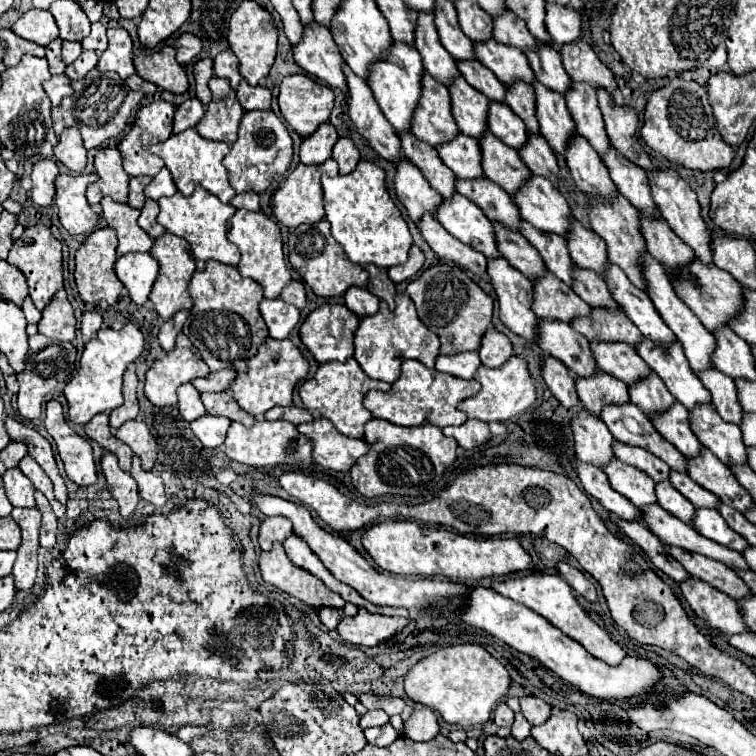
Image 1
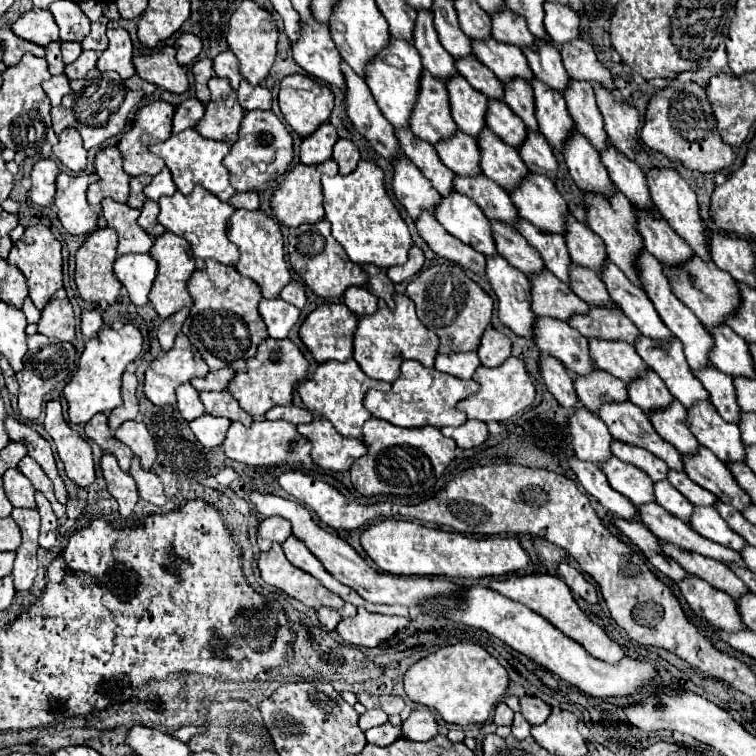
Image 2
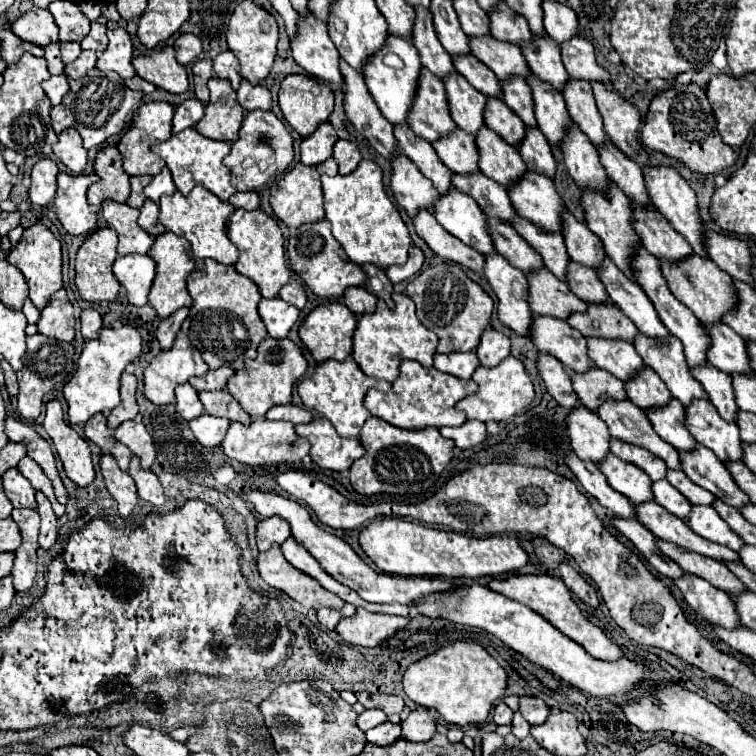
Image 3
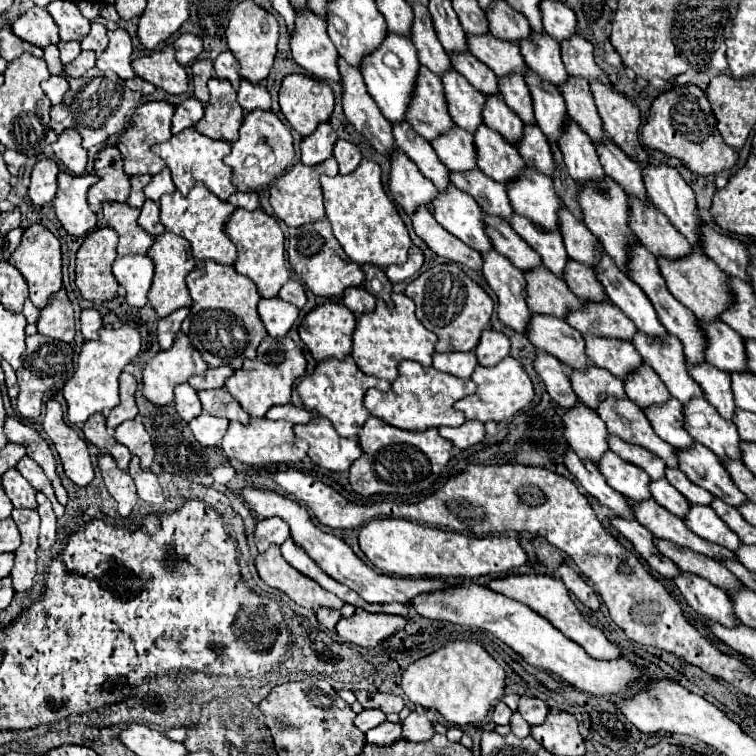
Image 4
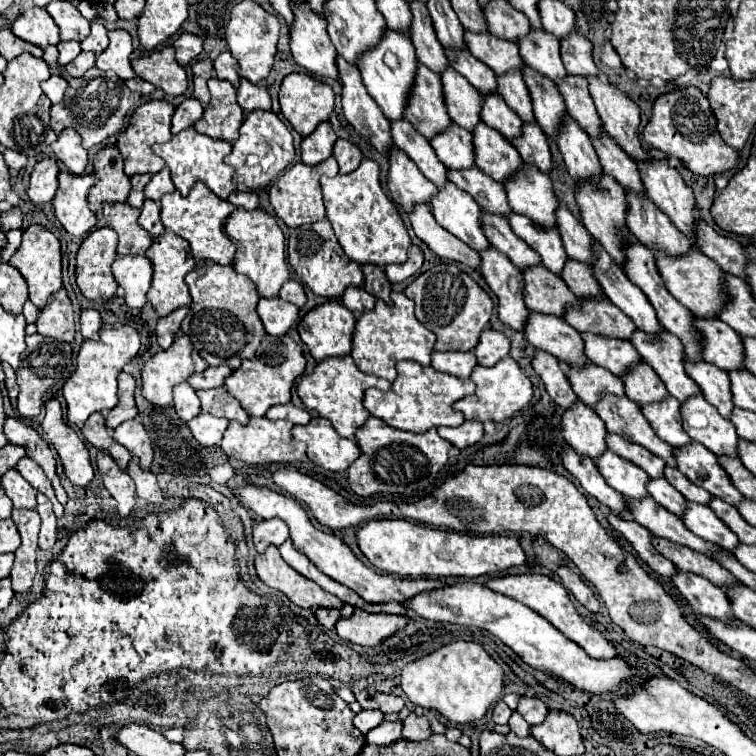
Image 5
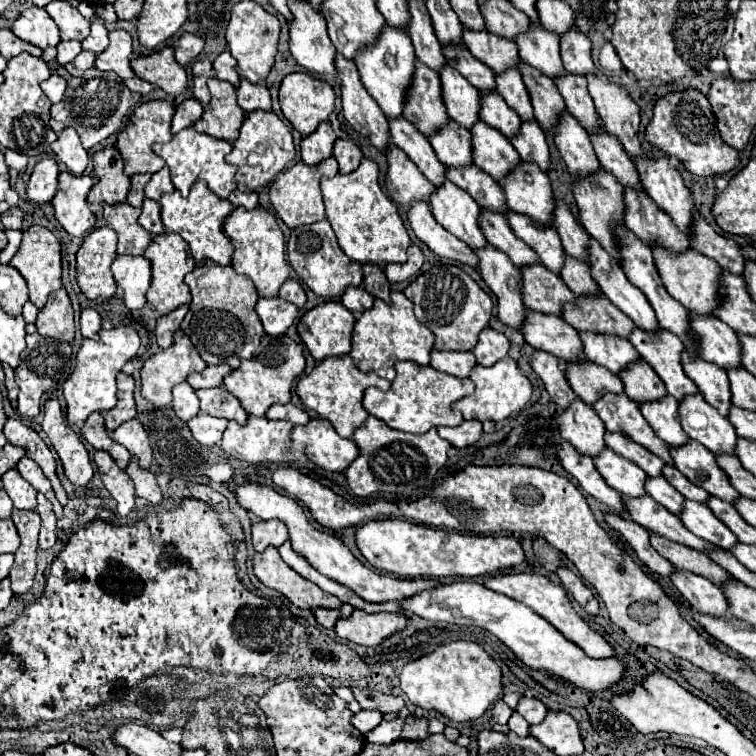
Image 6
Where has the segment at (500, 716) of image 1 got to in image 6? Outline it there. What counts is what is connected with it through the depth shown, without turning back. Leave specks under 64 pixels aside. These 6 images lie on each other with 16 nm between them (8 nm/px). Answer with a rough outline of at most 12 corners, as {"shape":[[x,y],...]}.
{"shape":[[502,700],[492,708],[496,724],[508,724],[512,710]]}

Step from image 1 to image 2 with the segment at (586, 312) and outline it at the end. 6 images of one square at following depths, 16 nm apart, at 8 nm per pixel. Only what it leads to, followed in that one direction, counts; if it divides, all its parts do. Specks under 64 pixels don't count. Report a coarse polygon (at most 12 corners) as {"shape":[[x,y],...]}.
{"shape":[[544,270],[530,278],[532,312],[568,322],[590,306]]}

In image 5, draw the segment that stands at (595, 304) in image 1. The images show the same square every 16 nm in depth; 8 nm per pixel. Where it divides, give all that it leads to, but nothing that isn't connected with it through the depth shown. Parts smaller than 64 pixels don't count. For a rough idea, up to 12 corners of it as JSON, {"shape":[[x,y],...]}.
{"shape":[[568,258],[562,278],[578,298],[606,298],[592,266]]}

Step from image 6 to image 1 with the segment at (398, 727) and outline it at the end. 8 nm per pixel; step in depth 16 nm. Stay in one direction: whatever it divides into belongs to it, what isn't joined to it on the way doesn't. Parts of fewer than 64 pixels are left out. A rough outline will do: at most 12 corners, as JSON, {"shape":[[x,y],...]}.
{"shape":[[392,724],[366,728],[368,744],[384,748],[398,738]]}

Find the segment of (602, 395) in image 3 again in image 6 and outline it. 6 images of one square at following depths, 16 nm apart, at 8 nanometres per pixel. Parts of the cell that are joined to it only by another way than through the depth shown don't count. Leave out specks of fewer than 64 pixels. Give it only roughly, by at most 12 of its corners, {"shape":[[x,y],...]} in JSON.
{"shape":[[592,362],[568,364],[576,396],[594,406],[606,392],[622,394],[618,376]]}

